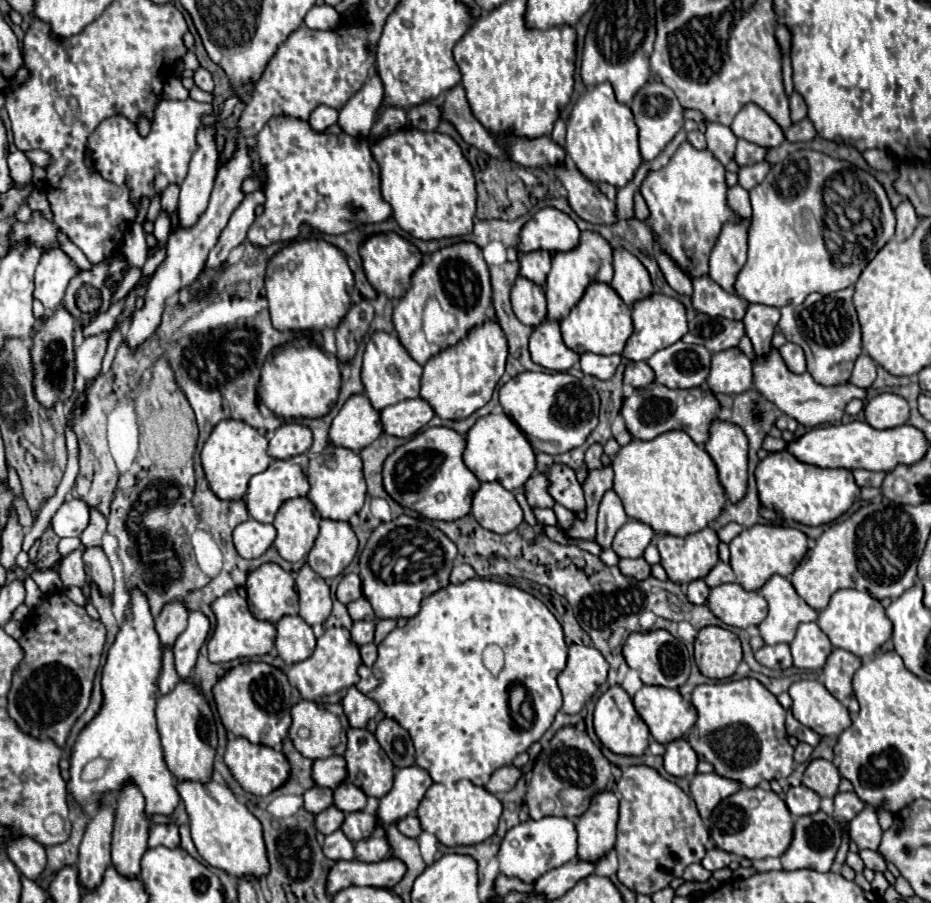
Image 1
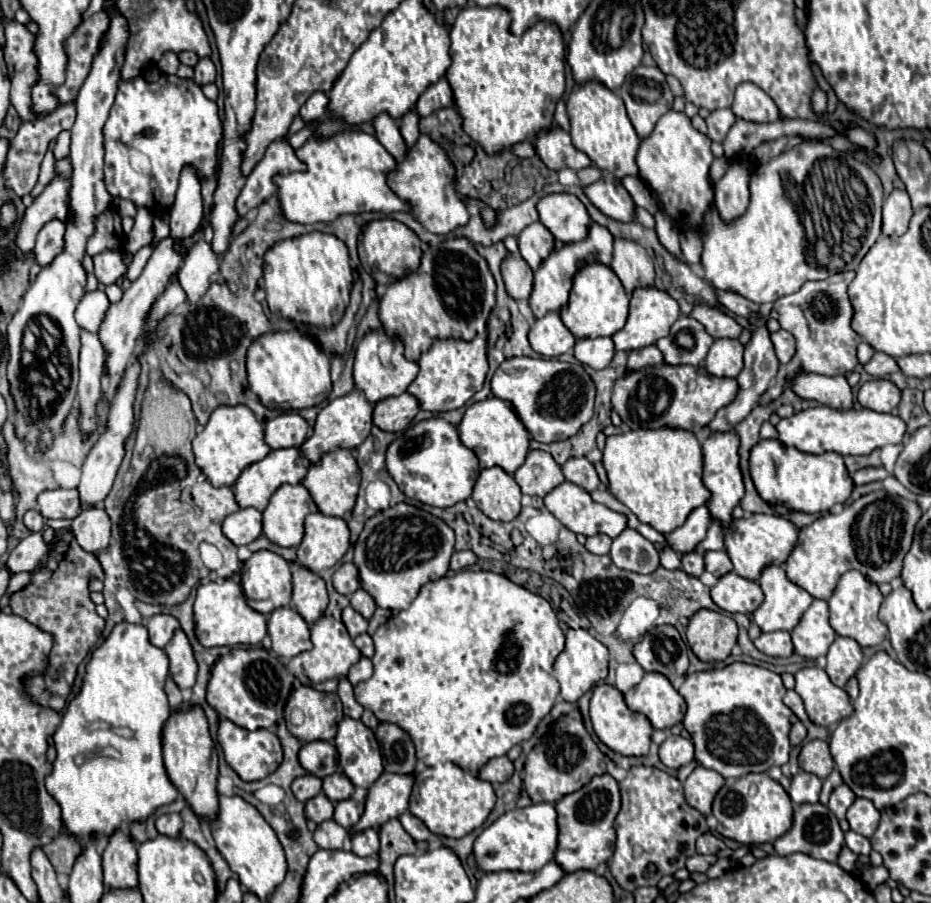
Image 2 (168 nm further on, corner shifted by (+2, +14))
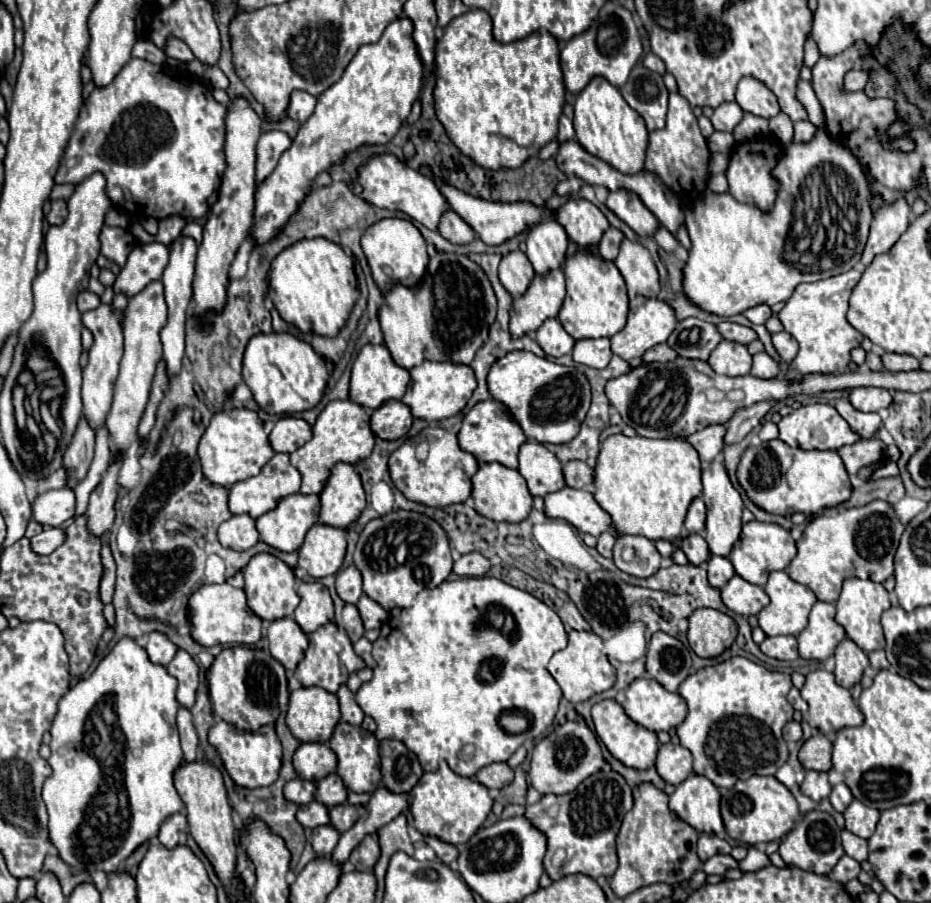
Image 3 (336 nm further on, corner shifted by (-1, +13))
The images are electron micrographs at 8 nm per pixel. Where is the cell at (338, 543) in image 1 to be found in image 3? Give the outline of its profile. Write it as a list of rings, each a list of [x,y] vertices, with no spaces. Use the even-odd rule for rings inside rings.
[[[315,523],[299,547],[299,567],[313,579],[335,575],[343,565],[347,539],[345,529]]]

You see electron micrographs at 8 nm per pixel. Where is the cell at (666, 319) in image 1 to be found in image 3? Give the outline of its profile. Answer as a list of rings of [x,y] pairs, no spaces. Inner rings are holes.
[[[635,297],[629,303],[629,319],[627,325],[611,337],[611,351],[625,361],[631,361],[635,357],[643,357],[643,353],[659,343],[665,343],[667,337],[673,333],[677,325],[677,319],[673,315],[673,309],[667,303],[661,303],[661,299],[645,299],[645,297]]]

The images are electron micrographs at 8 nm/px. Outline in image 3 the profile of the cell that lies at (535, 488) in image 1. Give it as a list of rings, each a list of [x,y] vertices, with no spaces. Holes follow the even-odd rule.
[[[525,441],[521,445],[517,471],[525,477],[531,495],[545,497],[565,487],[559,459],[537,441]]]

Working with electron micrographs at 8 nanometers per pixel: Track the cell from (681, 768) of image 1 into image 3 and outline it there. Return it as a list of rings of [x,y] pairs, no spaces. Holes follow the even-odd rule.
[[[673,743],[661,745],[655,767],[665,783],[679,785],[693,773],[691,753],[689,753],[689,749],[681,747],[681,745],[673,745]]]

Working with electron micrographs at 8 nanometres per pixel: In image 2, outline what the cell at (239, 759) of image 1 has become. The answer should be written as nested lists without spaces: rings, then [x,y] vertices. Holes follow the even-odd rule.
[[[222,718],[220,728],[218,728],[218,742],[224,750],[224,758],[228,762],[228,766],[232,766],[232,770],[246,782],[254,782],[254,780],[262,780],[268,774],[272,774],[280,764],[282,764],[282,744],[278,740],[278,736],[270,730],[256,730],[256,732],[248,732],[240,726],[236,726],[234,722]]]

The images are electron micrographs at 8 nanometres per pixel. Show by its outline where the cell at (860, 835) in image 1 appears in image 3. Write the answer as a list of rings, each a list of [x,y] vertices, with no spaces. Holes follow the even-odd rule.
[[[853,799],[853,803],[845,809],[843,817],[845,817],[845,829],[847,831],[851,831],[863,839],[869,839],[875,831],[877,821],[879,821],[879,811]]]

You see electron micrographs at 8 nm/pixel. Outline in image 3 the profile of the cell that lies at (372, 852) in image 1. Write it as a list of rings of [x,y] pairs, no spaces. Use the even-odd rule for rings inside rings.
[[[367,835],[367,837],[353,849],[353,853],[351,853],[351,857],[349,857],[349,863],[351,863],[357,871],[369,871],[369,869],[377,863],[377,859],[379,859],[379,845],[377,845],[377,841],[375,841],[371,835]]]

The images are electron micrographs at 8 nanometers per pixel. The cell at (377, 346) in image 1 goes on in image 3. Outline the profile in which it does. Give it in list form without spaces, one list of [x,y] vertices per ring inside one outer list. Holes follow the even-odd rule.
[[[367,343],[359,351],[359,355],[357,355],[355,363],[353,363],[353,369],[351,369],[349,399],[353,403],[373,411],[373,409],[381,407],[389,399],[397,399],[397,401],[403,399],[407,385],[409,385],[409,373],[393,363],[387,347],[385,345],[371,345],[371,343]]]

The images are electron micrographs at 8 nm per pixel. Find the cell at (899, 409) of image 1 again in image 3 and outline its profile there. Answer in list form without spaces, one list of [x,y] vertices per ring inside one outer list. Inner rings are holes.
[[[859,387],[859,389],[851,389],[849,401],[859,411],[879,411],[883,407],[889,407],[889,403],[893,403],[893,397],[887,389]]]

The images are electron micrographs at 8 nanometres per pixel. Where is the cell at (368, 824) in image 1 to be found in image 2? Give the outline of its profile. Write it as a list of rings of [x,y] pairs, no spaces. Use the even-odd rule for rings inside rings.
[[[342,800],[342,802],[338,802],[336,808],[334,808],[334,820],[336,820],[340,826],[350,828],[350,826],[358,824],[362,812],[364,812],[364,804],[362,804],[362,802]]]

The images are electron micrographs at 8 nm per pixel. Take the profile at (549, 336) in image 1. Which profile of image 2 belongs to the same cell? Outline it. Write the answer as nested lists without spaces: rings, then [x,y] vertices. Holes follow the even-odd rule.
[[[548,312],[546,316],[538,318],[536,324],[530,328],[528,338],[530,338],[530,346],[538,354],[548,356],[548,358],[566,354],[576,344],[576,338],[562,324],[558,312]]]

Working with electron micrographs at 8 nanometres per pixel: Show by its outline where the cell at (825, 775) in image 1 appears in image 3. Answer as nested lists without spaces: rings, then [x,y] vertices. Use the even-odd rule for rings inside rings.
[[[819,733],[807,739],[799,751],[799,761],[805,769],[829,771],[831,769],[831,741]]]

